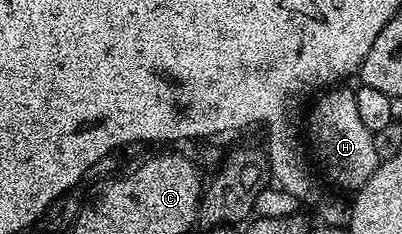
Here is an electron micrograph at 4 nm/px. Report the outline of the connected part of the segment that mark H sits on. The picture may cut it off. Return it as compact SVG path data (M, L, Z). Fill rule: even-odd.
M344 87L325 88L311 102L312 110L310 110L310 105L306 113L308 141L312 144L313 154L311 153L311 156L314 161L314 156L316 156L315 164L318 169L318 164L320 164L319 172L321 174L324 172L337 185L337 187L335 186L337 190L355 191L363 187L366 179L370 179L370 175L374 175L374 171L380 166L382 159L374 147L374 134L364 126L362 118L358 116L356 89L340 88Z

